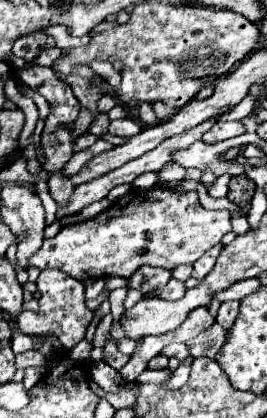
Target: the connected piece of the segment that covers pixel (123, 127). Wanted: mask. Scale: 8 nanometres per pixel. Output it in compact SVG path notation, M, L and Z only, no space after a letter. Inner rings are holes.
M125 117L125 119L115 119L111 121L109 125L109 133L111 135L119 135L123 139L129 139L129 137L135 137L137 133L141 133L141 125L137 121L133 121L131 117Z

